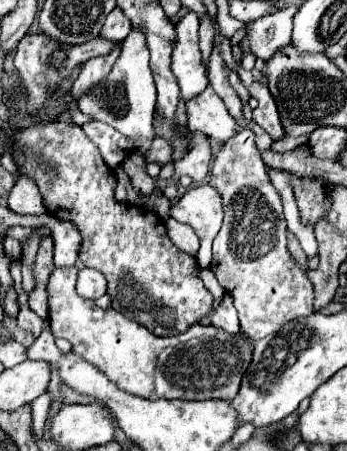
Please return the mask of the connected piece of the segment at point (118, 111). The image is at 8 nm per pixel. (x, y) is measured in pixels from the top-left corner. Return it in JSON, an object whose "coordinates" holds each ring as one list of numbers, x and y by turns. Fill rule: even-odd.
{"coordinates":[[132,28,130,36,126,36,122,44,122,54,116,60,112,72,108,78,90,92,90,96,82,96,78,100,78,108,84,114,94,116,100,122,110,124,118,132,122,132,128,138,138,138,138,152,144,154,146,148,150,148,152,136,152,118,154,118,154,106,156,106,156,86,150,72,150,50,146,46,146,38,142,30]]}

